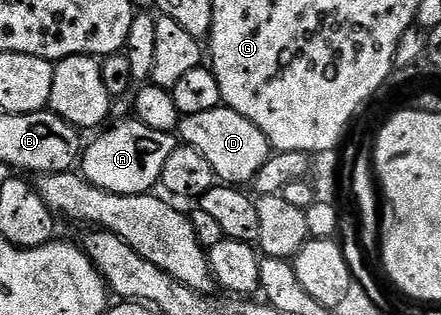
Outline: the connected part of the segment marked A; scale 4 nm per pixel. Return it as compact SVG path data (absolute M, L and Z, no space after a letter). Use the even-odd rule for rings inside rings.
M137 120L122 122L83 149L80 173L96 188L113 194L149 194L161 183L164 164L179 144L171 132L148 128Z

